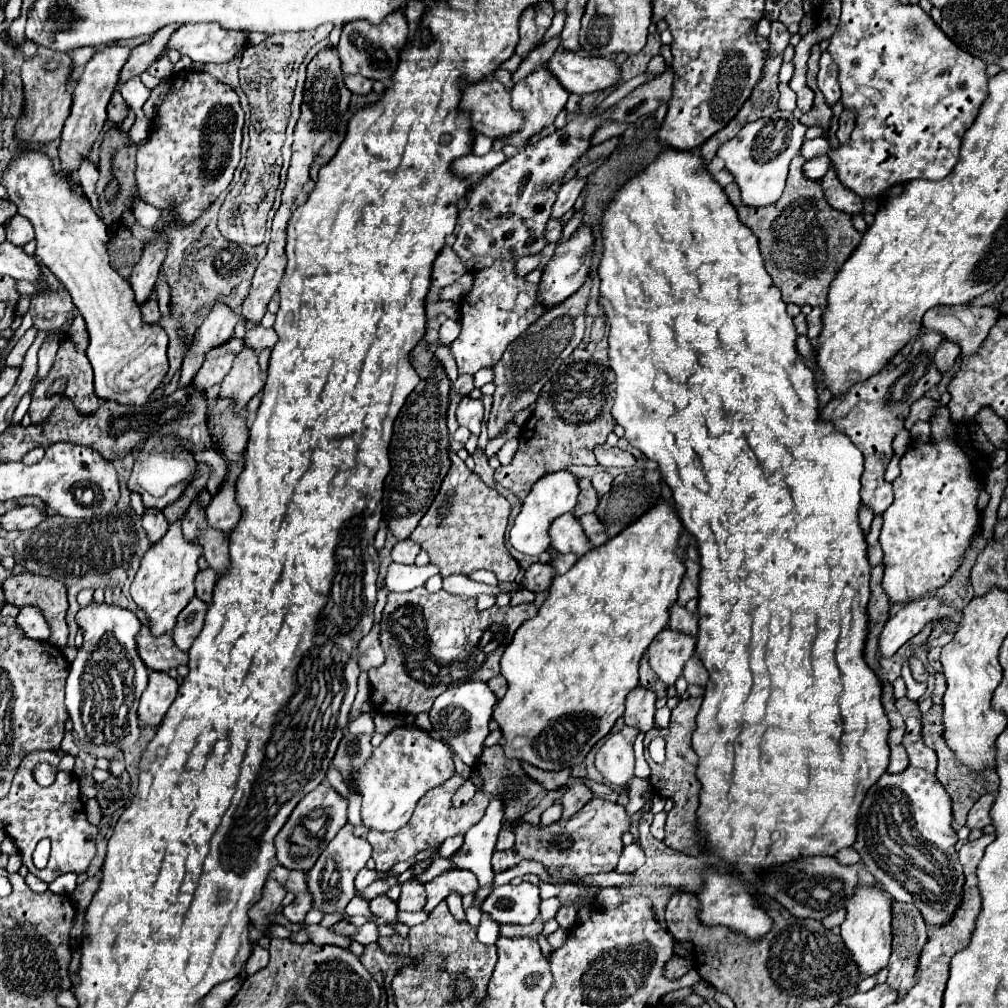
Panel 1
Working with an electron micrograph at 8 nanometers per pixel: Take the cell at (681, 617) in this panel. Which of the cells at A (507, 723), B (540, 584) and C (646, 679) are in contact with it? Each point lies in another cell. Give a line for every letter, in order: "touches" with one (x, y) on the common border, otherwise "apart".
A: touches (669, 615)
B: apart
C: apart

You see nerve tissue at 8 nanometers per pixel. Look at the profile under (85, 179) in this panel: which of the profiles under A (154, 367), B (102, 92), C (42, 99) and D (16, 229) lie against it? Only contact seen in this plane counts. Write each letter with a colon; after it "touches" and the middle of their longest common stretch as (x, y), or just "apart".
A: touches (87, 197)
B: touches (79, 165)
C: apart
D: apart

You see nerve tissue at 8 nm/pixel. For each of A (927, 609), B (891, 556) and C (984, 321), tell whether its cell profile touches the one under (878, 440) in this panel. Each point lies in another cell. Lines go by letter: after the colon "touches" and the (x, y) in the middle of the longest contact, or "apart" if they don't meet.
A: apart
B: touches (892, 499)
C: touches (936, 330)

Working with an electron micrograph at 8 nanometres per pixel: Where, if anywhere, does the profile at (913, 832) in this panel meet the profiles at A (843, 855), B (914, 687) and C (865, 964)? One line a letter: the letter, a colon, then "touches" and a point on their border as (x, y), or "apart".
A: touches (857, 852)
B: touches (911, 699)
C: touches (883, 890)

